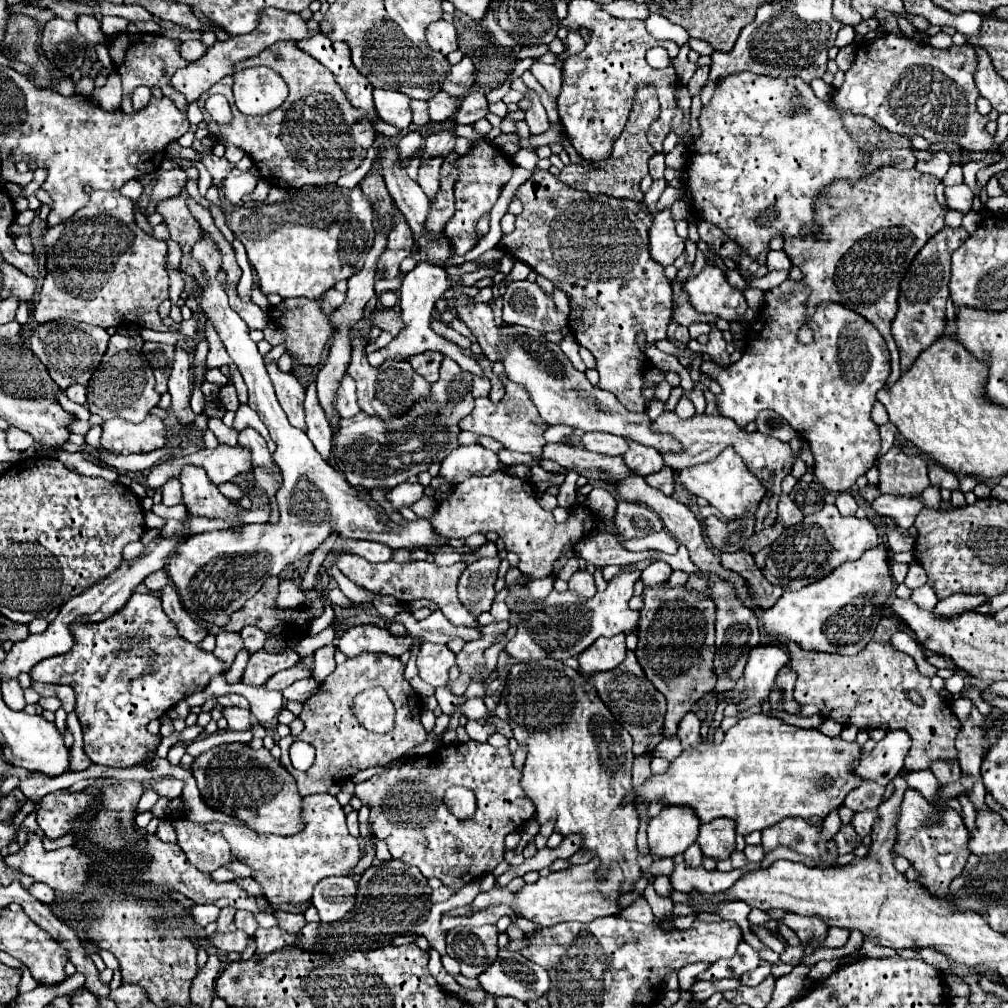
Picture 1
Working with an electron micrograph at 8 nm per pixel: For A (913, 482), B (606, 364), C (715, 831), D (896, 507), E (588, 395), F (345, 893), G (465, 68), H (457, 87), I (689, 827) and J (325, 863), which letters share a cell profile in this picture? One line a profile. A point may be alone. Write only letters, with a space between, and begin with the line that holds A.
A
B
C
D
E
F
G H
I
J

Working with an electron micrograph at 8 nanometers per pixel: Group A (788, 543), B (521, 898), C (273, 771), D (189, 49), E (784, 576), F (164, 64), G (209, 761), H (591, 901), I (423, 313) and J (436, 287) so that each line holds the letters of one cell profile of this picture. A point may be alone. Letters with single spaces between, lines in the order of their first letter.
A E
B H
C G
D
F
I J

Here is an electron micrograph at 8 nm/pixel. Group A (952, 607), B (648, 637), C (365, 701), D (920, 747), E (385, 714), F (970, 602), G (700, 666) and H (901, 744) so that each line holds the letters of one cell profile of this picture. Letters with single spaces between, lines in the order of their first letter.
A F
B G
C E
D
H

